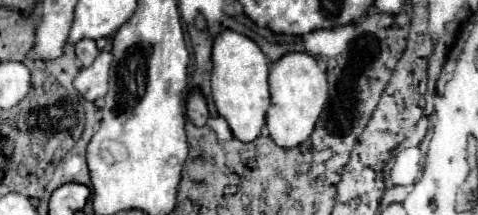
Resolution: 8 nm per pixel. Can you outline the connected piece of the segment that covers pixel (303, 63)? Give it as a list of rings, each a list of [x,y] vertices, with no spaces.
[[[287,53],[279,61],[271,63],[269,89],[271,89],[271,107],[267,111],[269,137],[283,149],[299,147],[311,137],[315,123],[329,99],[325,69],[321,69],[321,63],[309,53]]]

